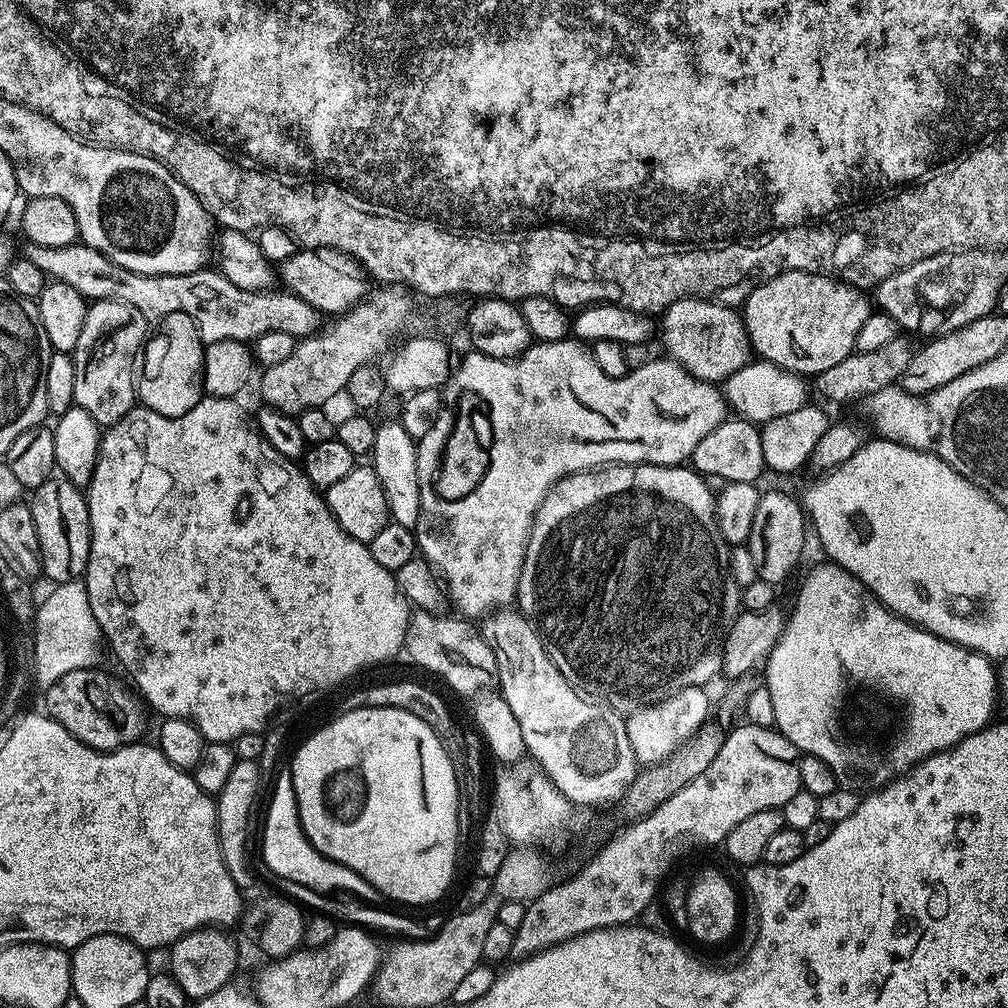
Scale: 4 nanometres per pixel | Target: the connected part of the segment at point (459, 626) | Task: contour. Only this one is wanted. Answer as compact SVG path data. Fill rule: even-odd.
M422 612L411 613L408 621L408 639L406 656L420 668L433 672L436 676L444 676L444 680L460 696L476 696L488 694L497 687L498 666L494 658L494 650L484 641L481 629L475 623L464 618L446 620L443 615Z

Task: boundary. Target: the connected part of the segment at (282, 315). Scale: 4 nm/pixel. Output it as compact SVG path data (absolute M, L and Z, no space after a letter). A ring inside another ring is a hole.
M77 242L61 248L33 247L30 252L45 277L66 282L74 286L89 301L121 300L138 310L150 322L159 322L164 316L181 311L188 314L197 326L205 345L219 340L243 340L254 342L262 334L282 330L297 338L307 338L321 331L322 314L310 302L292 295L287 290L274 294L273 291L251 292L234 286L219 271L201 270L177 276L139 276L137 272L118 266L90 245Z

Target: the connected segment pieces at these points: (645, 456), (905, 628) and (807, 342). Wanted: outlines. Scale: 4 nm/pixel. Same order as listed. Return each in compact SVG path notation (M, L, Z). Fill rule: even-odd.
M565 338L558 342L533 343L522 356L515 360L495 360L475 350L469 351L469 353L469 356L461 364L459 361L453 377L445 384L444 397L449 405L453 404L454 394L462 394L462 384L466 384L468 388L476 388L476 392L484 392L484 396L488 396L488 404L492 404L492 420L496 424L496 452L492 452L492 472L488 472L488 480L484 480L484 484L480 484L480 488L476 488L476 496L468 496L468 500L464 500L464 504L438 504L436 502L436 498L438 498L436 485L424 488L421 499L422 510L419 511L419 521L414 529L416 543L423 559L434 565L439 575L446 581L451 599L452 596L456 599L457 606L462 610L461 615L466 618L483 617L486 610L495 606L507 605L515 597L524 561L524 551L530 544L532 519L535 518L544 496L557 480L562 480L565 476L572 476L575 472L587 472L614 464L683 465L691 457L694 446L698 446L698 442L702 442L702 438L706 438L706 434L710 434L710 430L714 430L730 416L729 401L715 383L699 380L687 368L682 367L671 358L663 358L664 360L652 358L649 359L646 366L633 368L622 378L609 378L606 374L602 374L598 362L594 362L591 347L575 338Z
M831 562L816 564L804 576L800 589L796 592L796 605L792 613L787 613L784 630L780 633L779 642L772 647L766 657L768 664L768 680L766 686L770 690L770 698L774 702L775 727L801 753L817 756L836 771L837 777L868 776L879 770L883 764L896 764L896 772L903 774L925 756L932 756L935 752L943 751L958 743L964 736L977 732L980 728L987 728L993 719L992 706L996 704L996 672L989 657L971 652L960 644L951 644L941 636L935 636L924 628L918 628L901 616L895 616L874 593L868 589L856 576L851 576L845 568L840 568Z
M780 272L777 276L765 279L763 282L757 283L748 299L742 305L742 315L744 325L748 331L748 337L752 342L752 348L755 355L761 360L768 360L771 364L777 364L779 368L785 368L791 372L798 372L805 378L816 378L820 373L830 370L830 366L838 366L838 362L842 362L842 358L852 355L856 351L856 339L858 338L858 330L862 330L862 325L866 322L866 318L870 318L870 314L874 310L874 304L871 299L869 301L856 288L851 288L848 284L843 284L843 279L833 278L828 274L818 272Z

